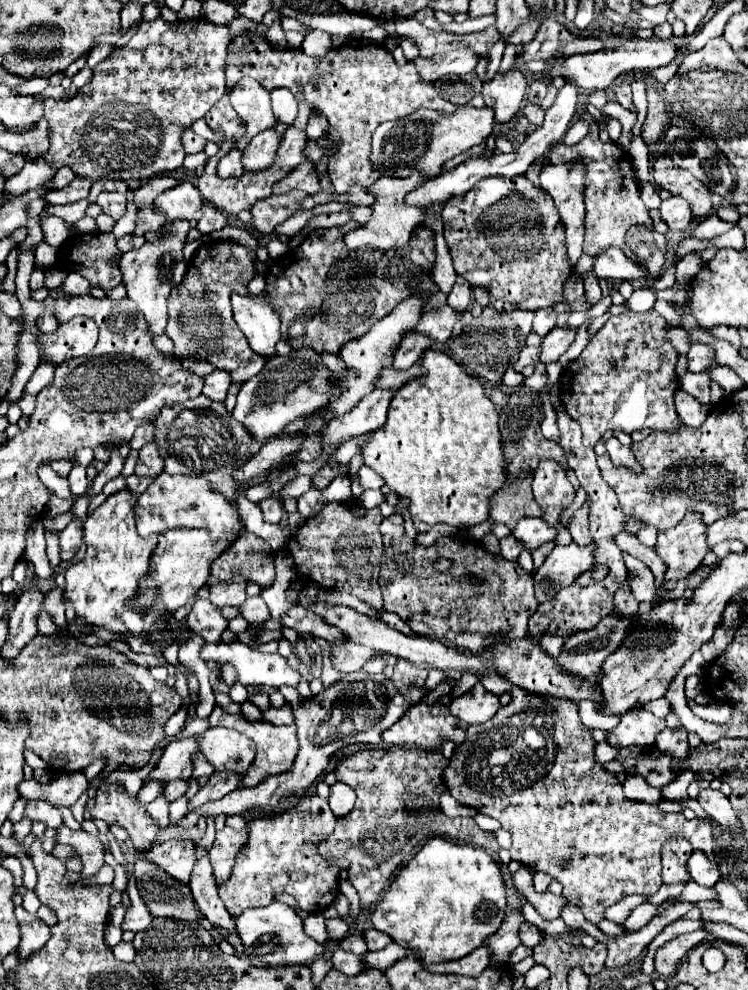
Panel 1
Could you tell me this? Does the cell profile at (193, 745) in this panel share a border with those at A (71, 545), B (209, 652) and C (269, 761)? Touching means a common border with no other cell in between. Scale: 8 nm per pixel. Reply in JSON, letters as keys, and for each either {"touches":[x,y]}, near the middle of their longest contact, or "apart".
{"A":"apart","B":"apart","C":"apart"}

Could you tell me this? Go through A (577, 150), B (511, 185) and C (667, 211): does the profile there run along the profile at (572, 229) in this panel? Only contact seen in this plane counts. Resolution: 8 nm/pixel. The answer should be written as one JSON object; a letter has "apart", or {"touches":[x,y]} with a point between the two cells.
{"A":{"touches":[582,194]},"B":{"touches":[554,204]},"C":"apart"}

